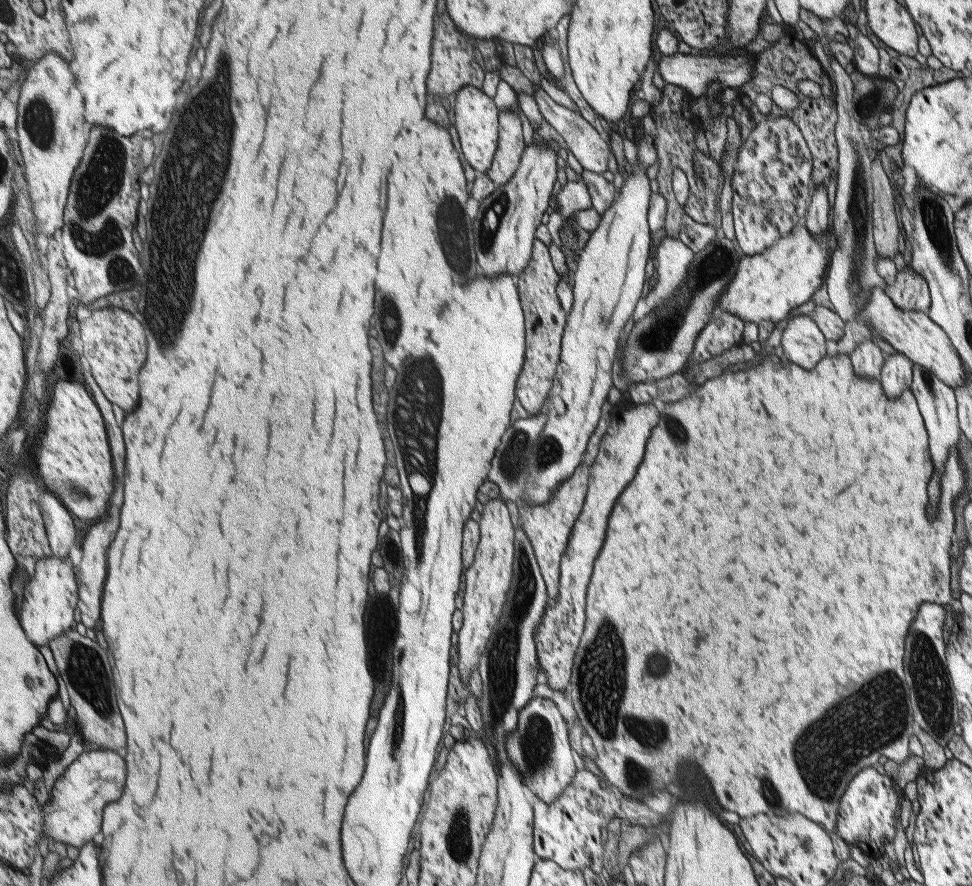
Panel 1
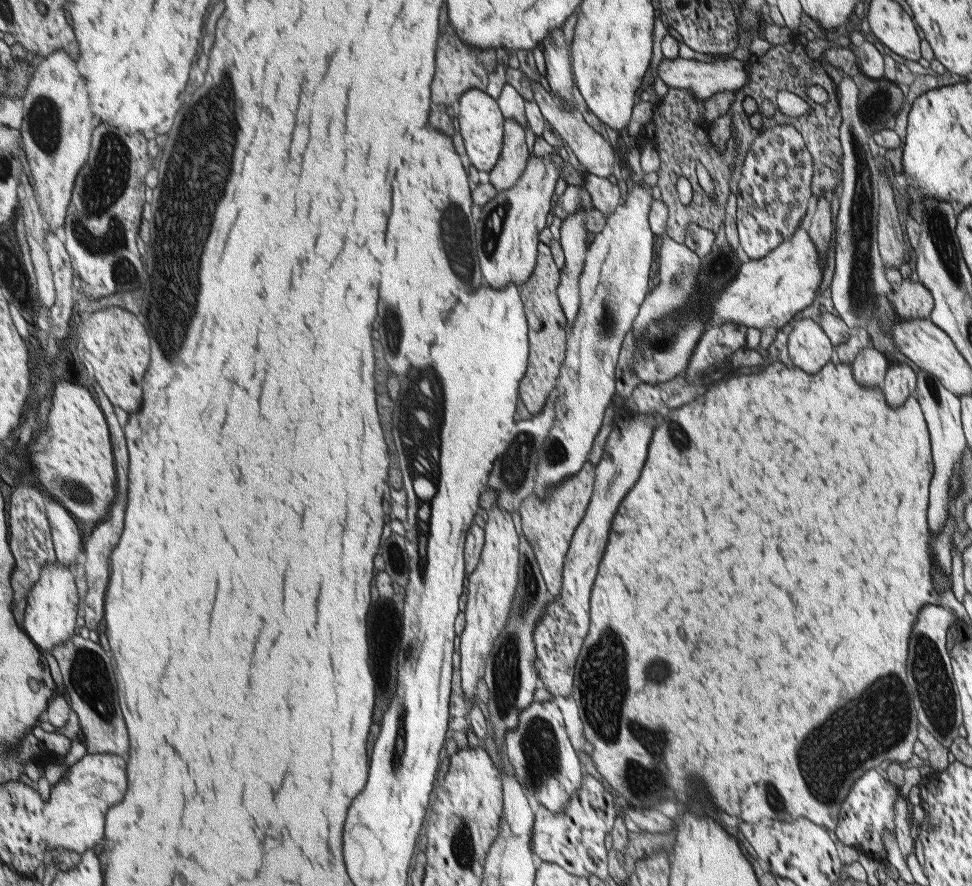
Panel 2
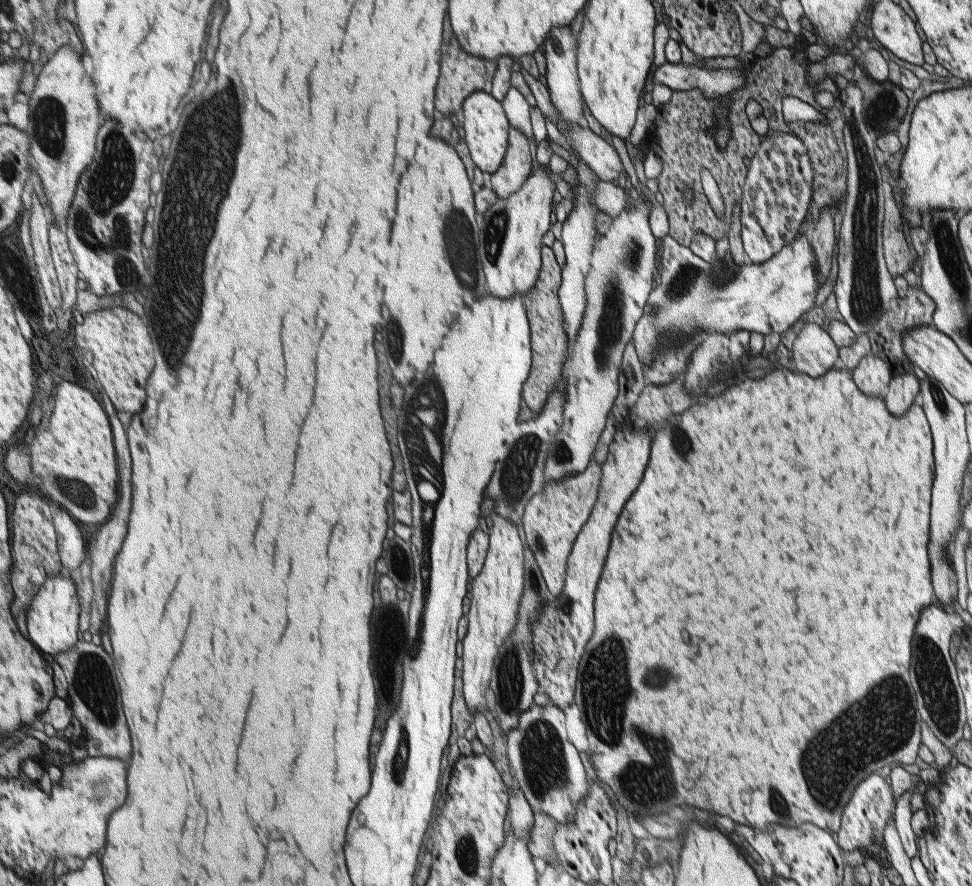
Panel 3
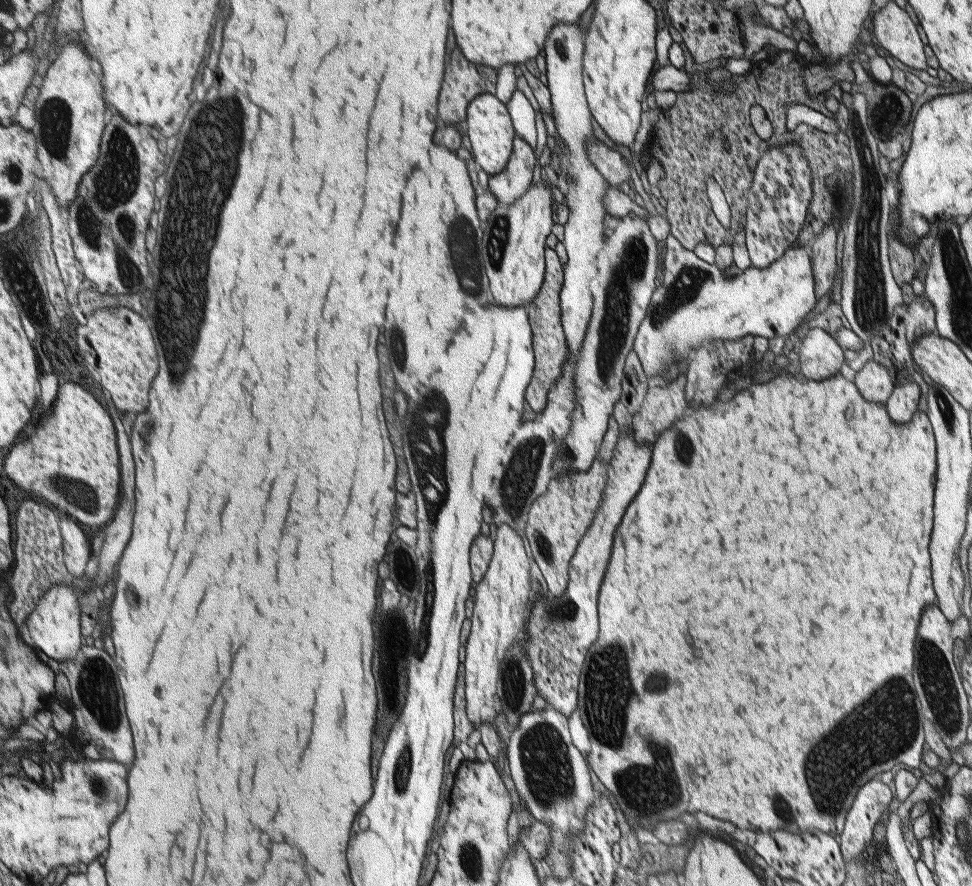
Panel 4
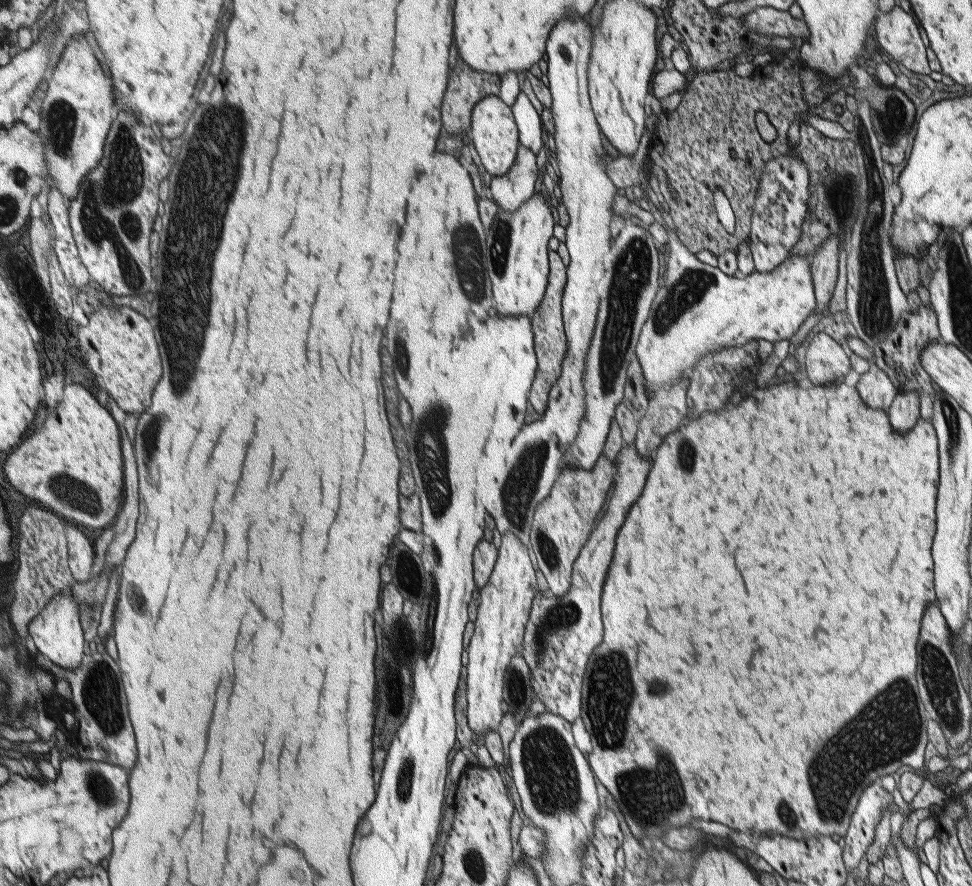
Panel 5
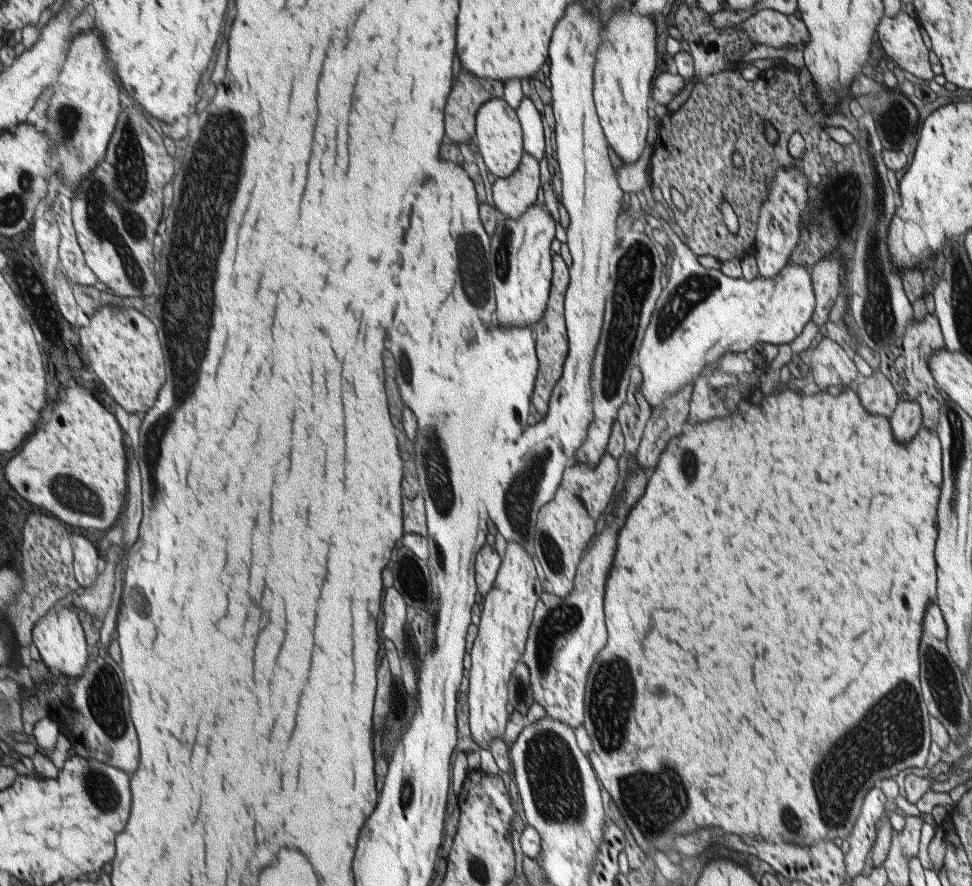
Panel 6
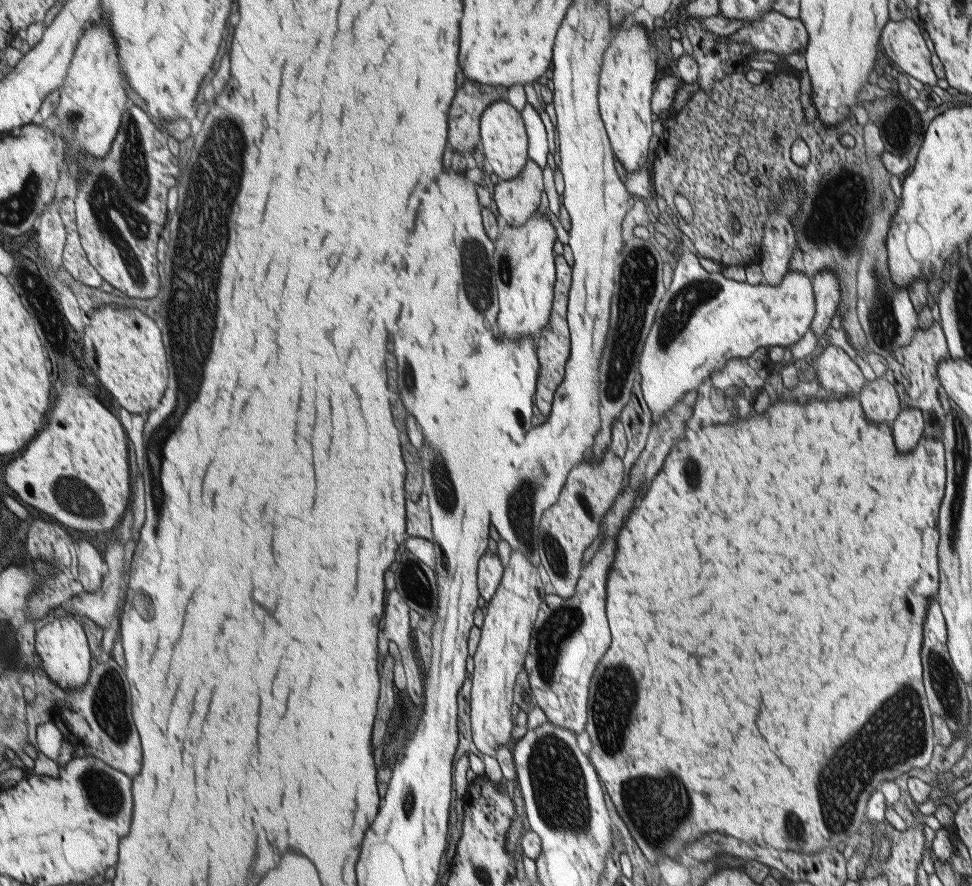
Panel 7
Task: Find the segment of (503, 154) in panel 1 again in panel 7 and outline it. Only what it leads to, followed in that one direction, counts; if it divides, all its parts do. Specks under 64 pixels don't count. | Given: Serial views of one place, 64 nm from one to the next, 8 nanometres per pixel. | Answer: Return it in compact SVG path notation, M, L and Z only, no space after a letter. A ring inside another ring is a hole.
M529 158L519 176L492 186L498 212L510 226L522 226L538 210L544 194L540 167Z

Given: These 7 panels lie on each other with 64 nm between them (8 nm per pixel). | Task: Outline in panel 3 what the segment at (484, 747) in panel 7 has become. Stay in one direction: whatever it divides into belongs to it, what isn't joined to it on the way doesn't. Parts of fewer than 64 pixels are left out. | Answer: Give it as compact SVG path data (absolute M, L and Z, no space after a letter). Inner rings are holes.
M498 514L489 515L487 520L489 521L490 527L490 545L486 559L484 559L484 569L479 576L472 578L470 582L472 592L469 594L471 605L468 613L468 632L464 640L460 642L460 648L462 648L462 662L464 662L463 695L472 715L476 712L484 712L484 710L488 708L485 690L490 688L493 662L496 656L498 656L498 647L513 633L517 625L519 604L523 590L525 589L524 551L516 525L507 518L500 517Z

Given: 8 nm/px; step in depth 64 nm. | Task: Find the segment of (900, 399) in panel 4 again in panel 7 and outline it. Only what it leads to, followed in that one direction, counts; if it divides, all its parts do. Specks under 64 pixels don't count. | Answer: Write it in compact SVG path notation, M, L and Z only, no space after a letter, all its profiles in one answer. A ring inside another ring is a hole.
M902 408L892 423L891 435L900 453L910 453L916 449L924 431L923 412L919 408Z

